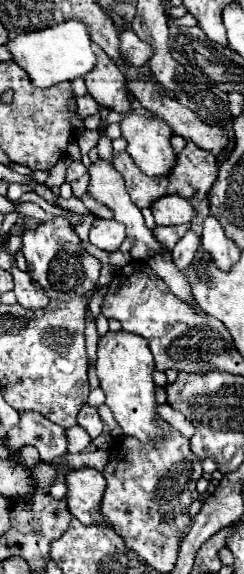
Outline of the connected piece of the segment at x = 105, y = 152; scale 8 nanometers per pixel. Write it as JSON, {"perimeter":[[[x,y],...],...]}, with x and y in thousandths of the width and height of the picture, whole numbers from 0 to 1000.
{"perimeter":[[[410,188],[410,220],[402,220],[402,230],[410,230],[410,244],[402,244],[402,268],[410,275],[459,282],[459,244],[434,237],[434,202],[443,202],[451,188]]]}

